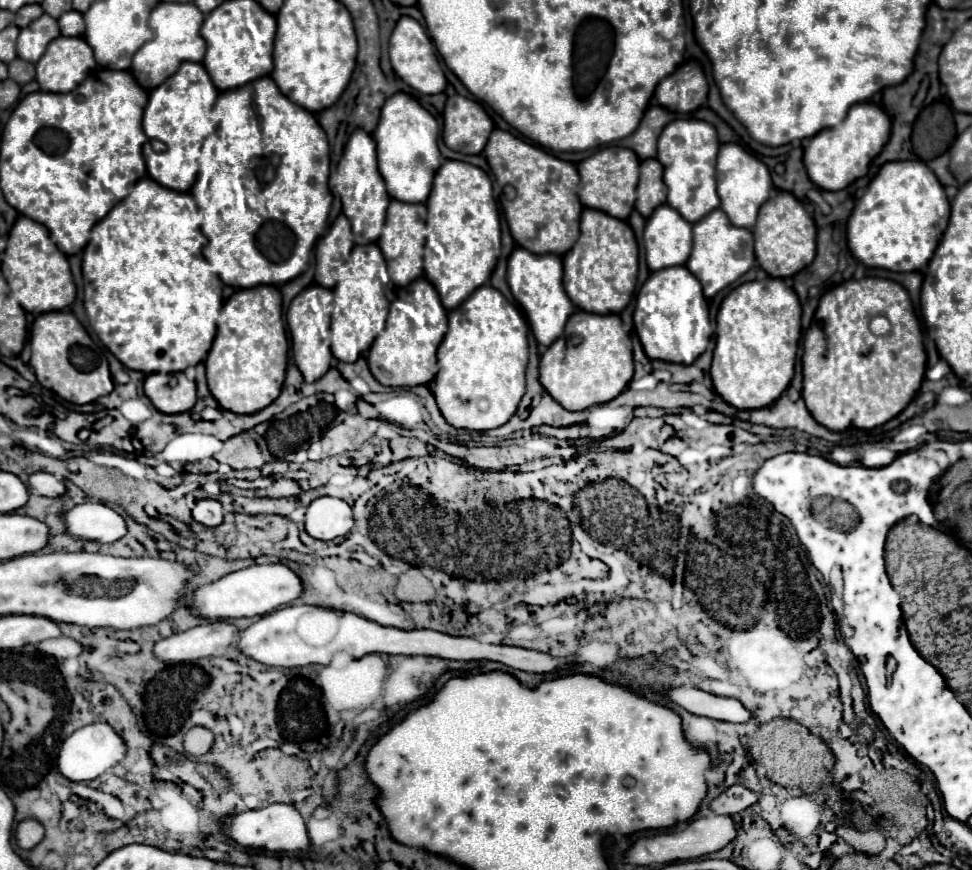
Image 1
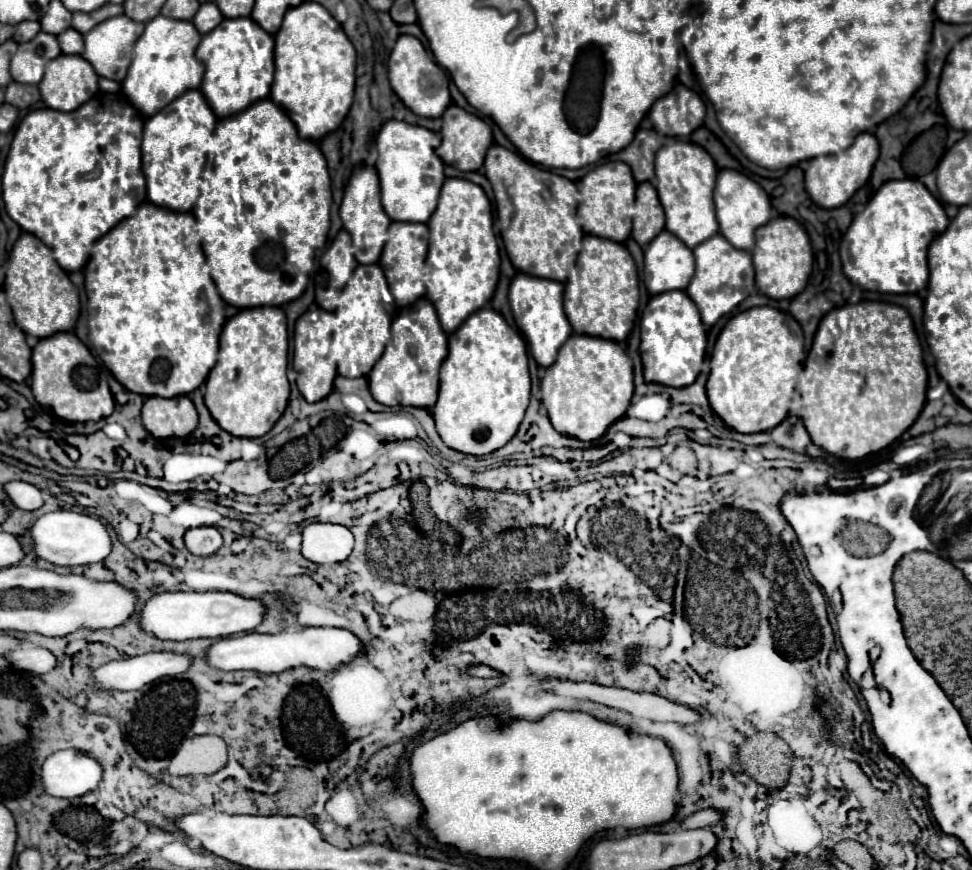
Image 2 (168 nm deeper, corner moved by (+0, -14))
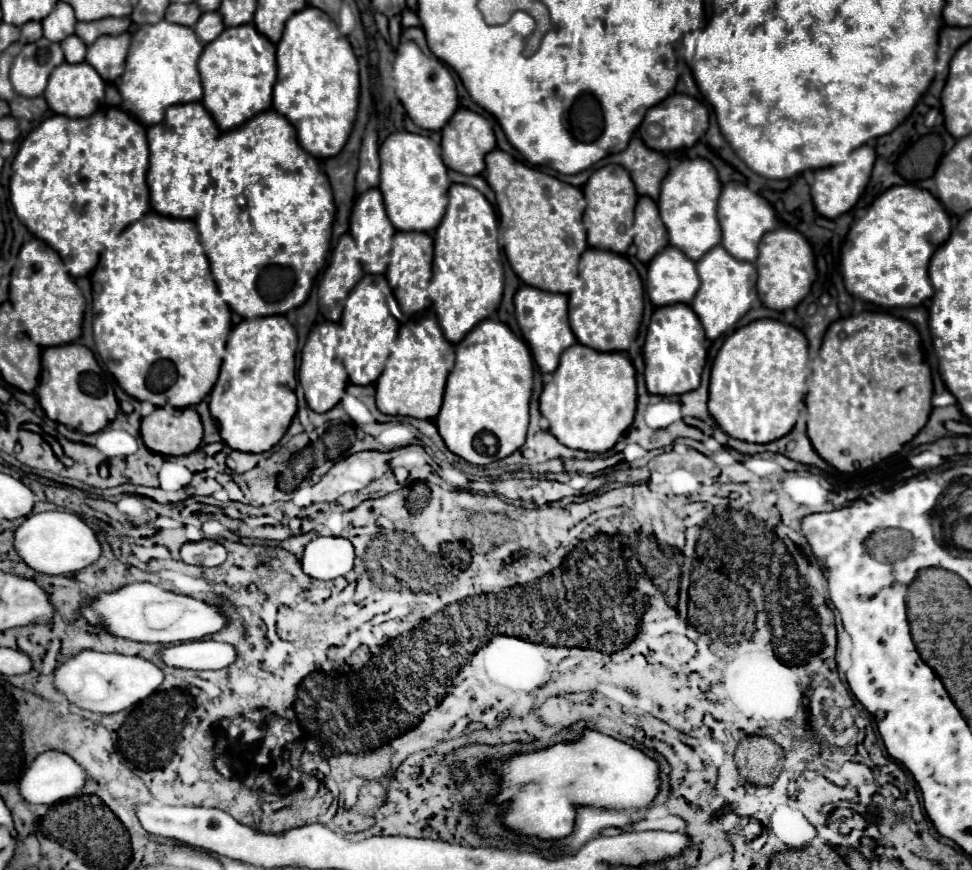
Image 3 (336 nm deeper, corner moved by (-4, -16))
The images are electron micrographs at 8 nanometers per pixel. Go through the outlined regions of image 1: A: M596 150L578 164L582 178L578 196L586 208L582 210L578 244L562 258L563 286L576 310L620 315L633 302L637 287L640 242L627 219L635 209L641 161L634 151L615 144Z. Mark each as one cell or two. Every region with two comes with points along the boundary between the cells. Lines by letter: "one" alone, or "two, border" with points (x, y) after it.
A: two, border (586, 208), (593, 207), (626, 221)

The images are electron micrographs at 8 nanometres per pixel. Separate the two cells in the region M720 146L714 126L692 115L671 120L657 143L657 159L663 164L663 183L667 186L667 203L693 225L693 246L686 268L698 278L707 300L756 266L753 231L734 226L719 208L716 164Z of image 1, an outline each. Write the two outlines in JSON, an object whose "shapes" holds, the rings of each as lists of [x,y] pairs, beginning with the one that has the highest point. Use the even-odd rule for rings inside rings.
{"shapes":[[[[692,115],[677,117],[666,124],[657,143],[657,159],[663,164],[663,183],[667,186],[667,203],[694,225],[703,216],[720,207],[716,183],[716,164],[721,142],[712,124]]],[[[715,208],[693,225],[693,246],[686,268],[698,278],[707,300],[756,266],[753,231],[734,226],[721,208]]]]}

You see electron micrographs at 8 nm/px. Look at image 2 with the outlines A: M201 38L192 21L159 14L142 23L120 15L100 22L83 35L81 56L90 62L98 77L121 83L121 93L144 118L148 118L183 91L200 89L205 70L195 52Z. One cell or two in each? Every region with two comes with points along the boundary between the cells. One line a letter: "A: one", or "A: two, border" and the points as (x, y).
A: two, border (145, 23), (141, 33), (133, 43), (131, 62), (121, 83)

